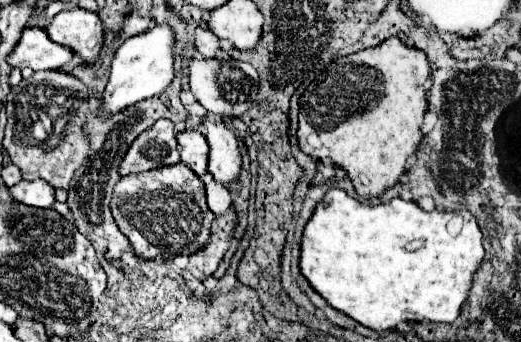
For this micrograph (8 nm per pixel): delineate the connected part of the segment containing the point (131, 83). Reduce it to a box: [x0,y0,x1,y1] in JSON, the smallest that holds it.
[98,24,176,116]

